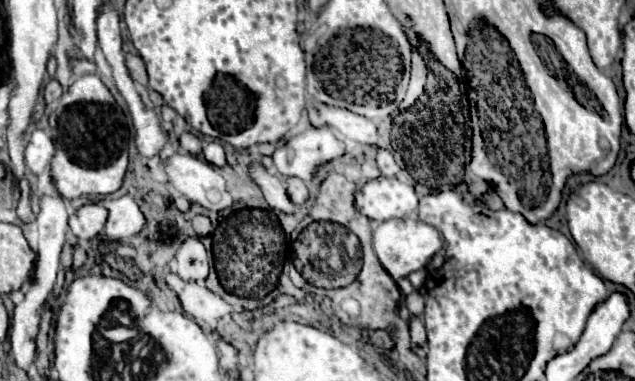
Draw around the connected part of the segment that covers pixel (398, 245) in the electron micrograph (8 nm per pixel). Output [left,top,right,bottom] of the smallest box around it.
[372,218,444,280]

